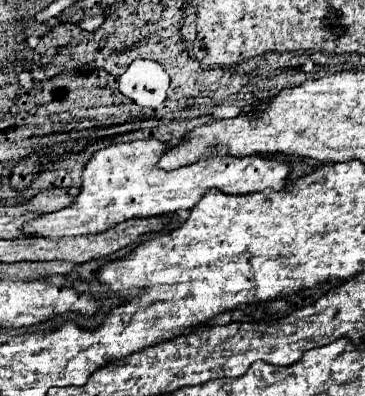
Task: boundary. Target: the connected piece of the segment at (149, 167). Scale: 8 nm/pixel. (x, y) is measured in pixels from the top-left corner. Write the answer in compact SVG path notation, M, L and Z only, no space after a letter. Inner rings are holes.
M156 138L148 140L136 140L128 144L110 144L102 150L98 150L82 174L82 190L76 196L76 206L68 206L64 210L58 210L56 214L46 214L44 218L36 218L28 230L32 230L34 236L44 238L60 238L60 236L84 236L84 234L96 234L106 232L112 226L126 222L130 218L150 218L150 216L162 216L162 214L174 214L178 210L192 210L206 192L220 190L224 194L254 194L264 192L266 188L282 190L288 182L288 174L292 168L284 162L264 158L264 156L244 156L236 158L230 154L210 154L202 156L196 164L178 168L178 170L160 170L158 160L168 150L168 146L176 146L176 142L160 142Z

